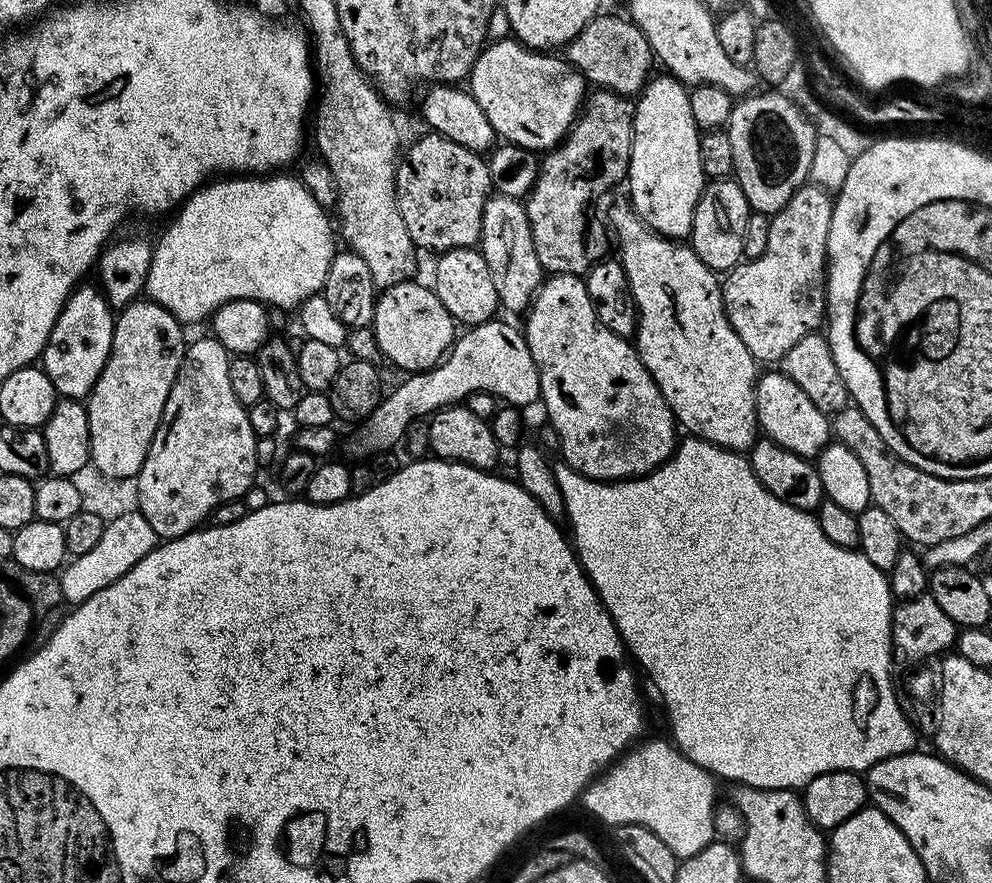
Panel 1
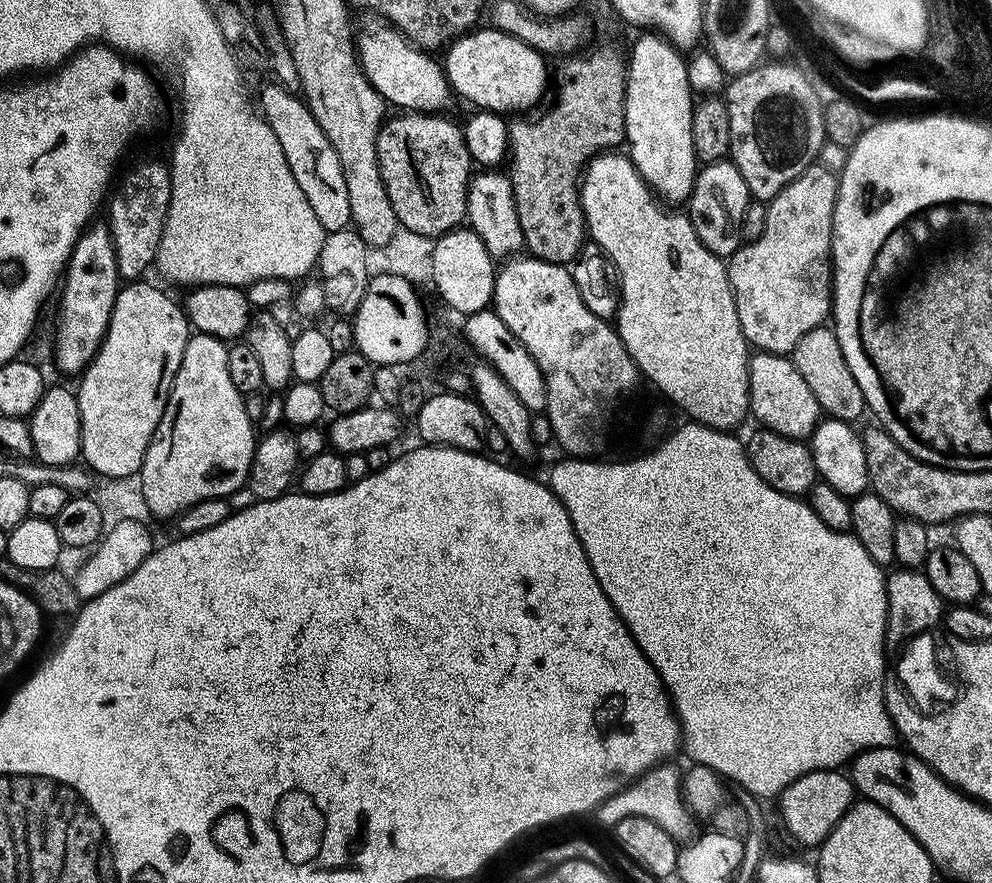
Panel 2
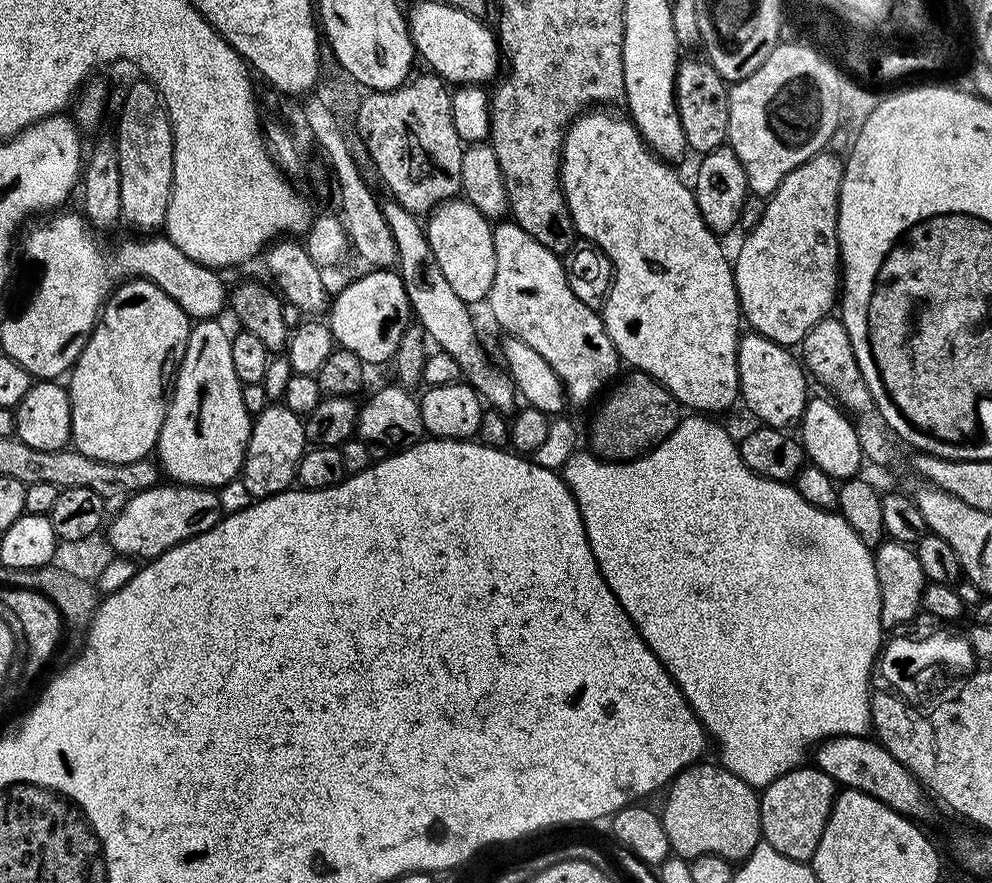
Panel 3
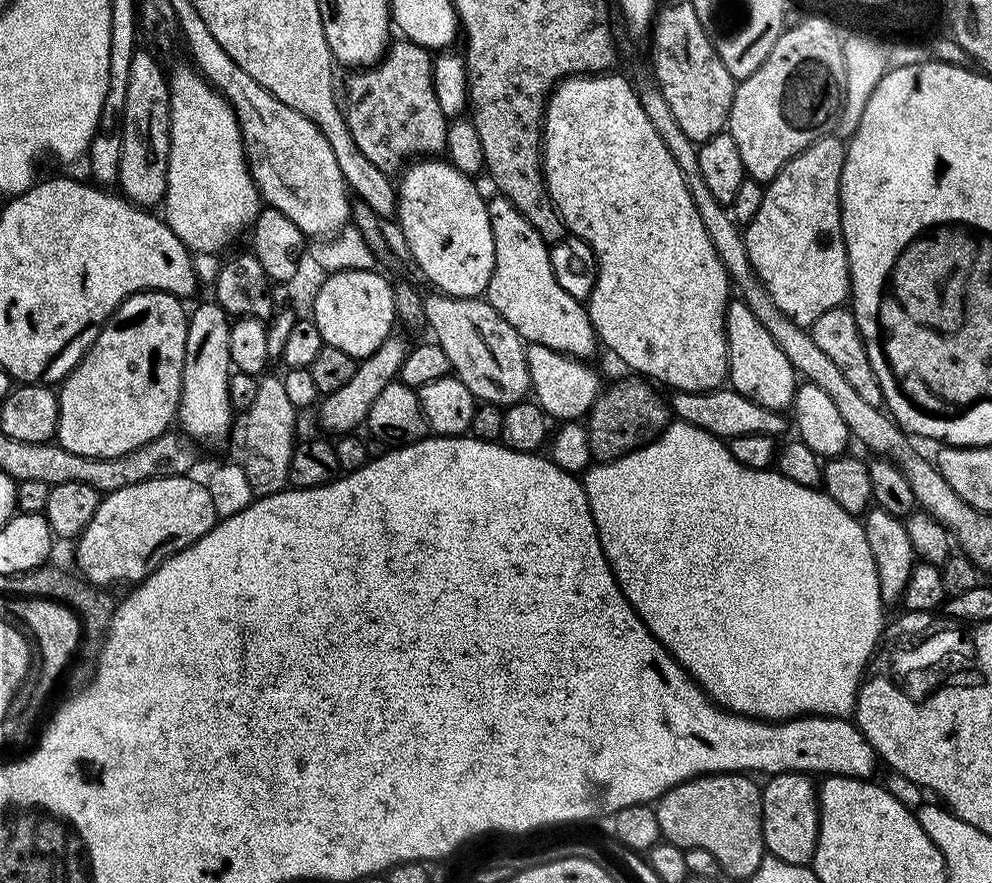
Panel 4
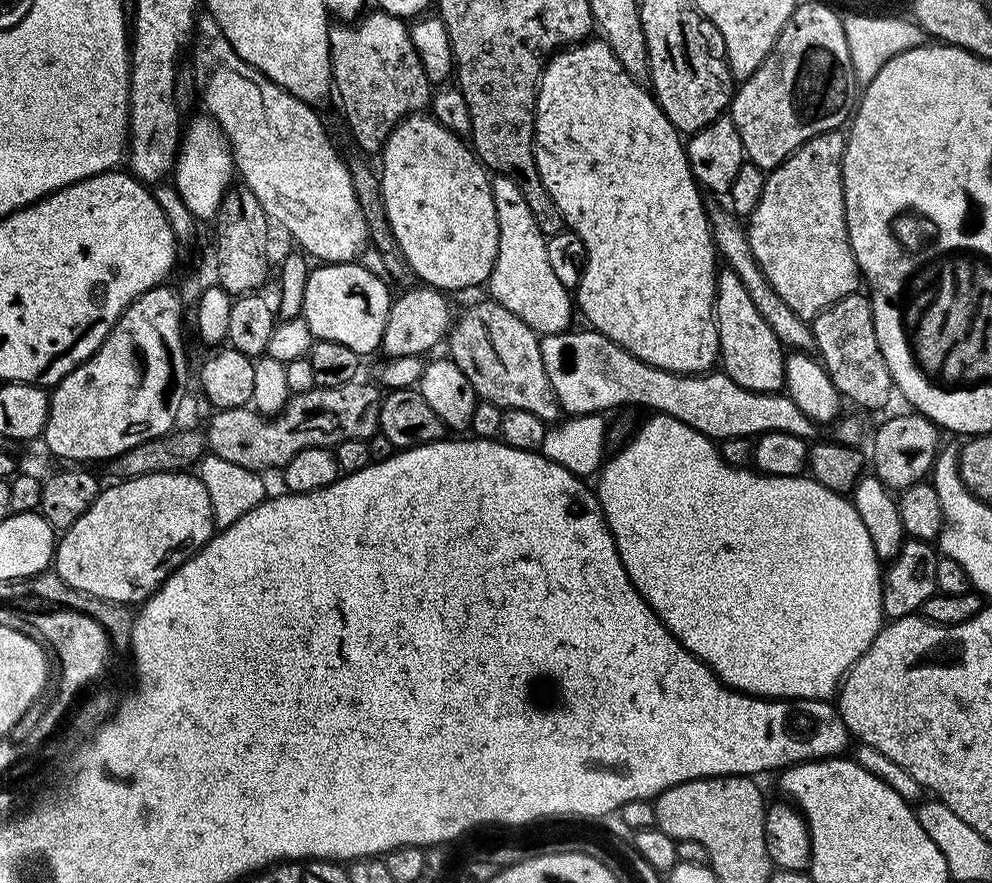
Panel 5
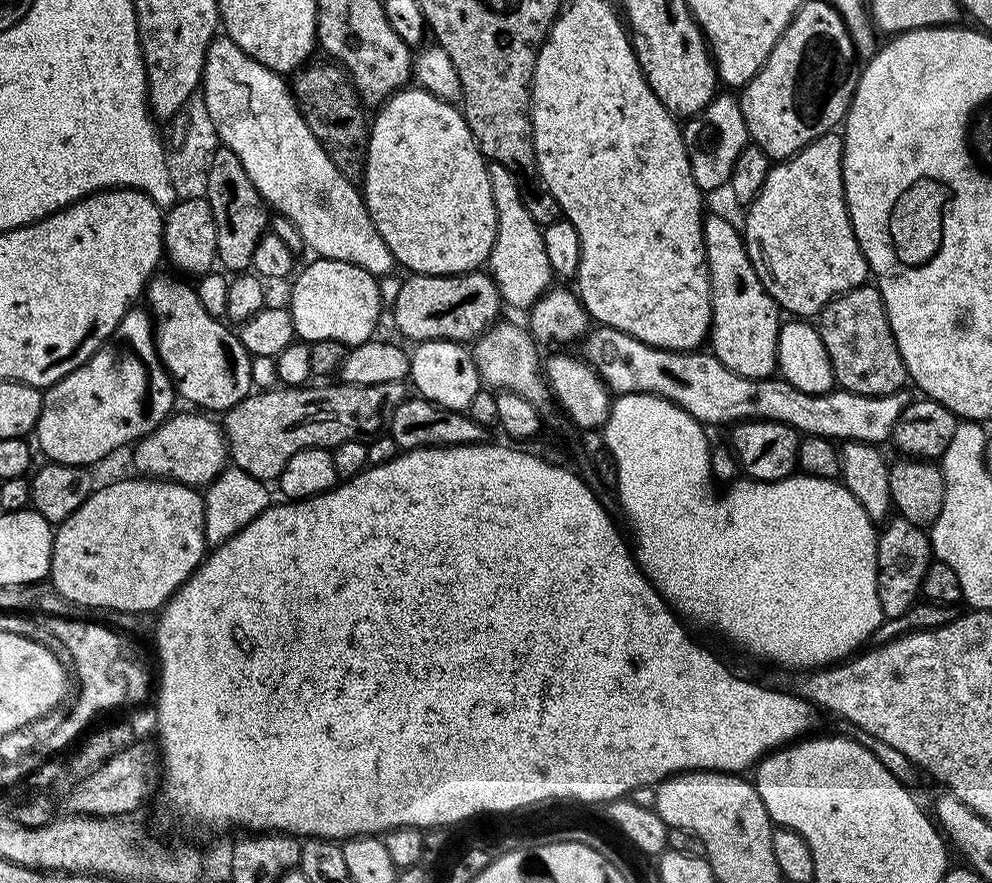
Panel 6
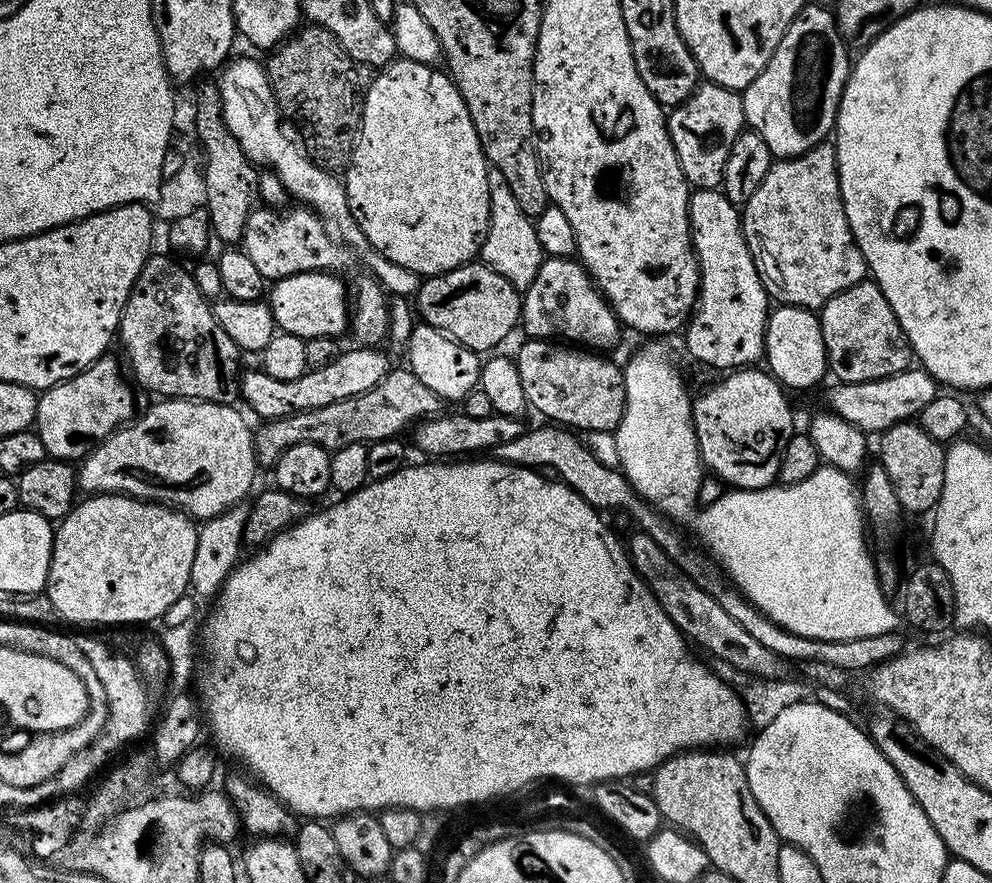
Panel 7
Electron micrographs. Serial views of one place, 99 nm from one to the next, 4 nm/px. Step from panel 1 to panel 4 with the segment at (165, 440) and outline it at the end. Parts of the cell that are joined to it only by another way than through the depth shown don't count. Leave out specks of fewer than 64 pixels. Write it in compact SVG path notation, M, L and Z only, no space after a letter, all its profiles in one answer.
M209 302L191 309L186 334L186 358L182 374L182 394L178 424L197 442L220 440L232 428L234 409L228 393L230 379L230 317L219 304Z

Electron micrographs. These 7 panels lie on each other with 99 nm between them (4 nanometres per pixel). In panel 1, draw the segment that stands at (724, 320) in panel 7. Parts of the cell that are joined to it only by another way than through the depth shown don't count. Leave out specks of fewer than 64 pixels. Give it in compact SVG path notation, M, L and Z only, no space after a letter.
M772 370L756 381L756 422L759 431L778 446L799 456L815 458L830 443L832 425L829 417L814 402L810 402L806 390L790 382L786 374Z

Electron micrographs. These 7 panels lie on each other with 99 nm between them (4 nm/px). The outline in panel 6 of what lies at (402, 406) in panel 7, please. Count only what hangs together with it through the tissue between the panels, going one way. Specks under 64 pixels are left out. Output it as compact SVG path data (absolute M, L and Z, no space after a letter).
M324 382L321 388L275 386L247 396L222 416L222 431L228 442L228 455L235 467L263 482L275 481L286 462L307 448L334 449L342 442L367 441L385 435L390 418L406 399L401 382L362 386Z

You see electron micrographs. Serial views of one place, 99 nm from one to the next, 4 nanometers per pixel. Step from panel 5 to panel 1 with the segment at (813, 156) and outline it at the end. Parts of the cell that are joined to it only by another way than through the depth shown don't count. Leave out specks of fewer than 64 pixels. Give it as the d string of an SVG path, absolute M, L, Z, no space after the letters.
M813 182L805 183L803 188L798 189L790 198L790 202L786 202L786 206L782 206L782 210L777 212L770 219L770 239L766 242L766 250L758 258L753 260L745 259L736 265L731 272L723 277L720 293L724 299L724 309L726 310L726 318L730 322L730 326L734 326L734 334L738 334L738 338L742 338L742 342L746 342L746 350L750 350L750 354L758 362L764 360L772 360L779 362L782 354L786 354L786 350L790 350L790 346L794 346L794 342L798 342L802 338L806 338L806 334L817 331L825 323L826 320L826 265L828 263L828 231L830 230L830 218L832 217L832 206L834 200L829 190L821 188Z

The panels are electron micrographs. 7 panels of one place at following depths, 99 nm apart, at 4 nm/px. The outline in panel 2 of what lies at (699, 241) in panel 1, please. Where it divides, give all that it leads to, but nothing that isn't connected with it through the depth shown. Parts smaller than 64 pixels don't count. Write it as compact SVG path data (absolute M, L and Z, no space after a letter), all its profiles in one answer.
M731 159L705 164L697 171L692 195L686 201L686 214L691 218L694 230L698 238L702 238L702 246L706 246L706 250L721 258L731 258L738 251L749 199L746 178L742 178L738 166Z

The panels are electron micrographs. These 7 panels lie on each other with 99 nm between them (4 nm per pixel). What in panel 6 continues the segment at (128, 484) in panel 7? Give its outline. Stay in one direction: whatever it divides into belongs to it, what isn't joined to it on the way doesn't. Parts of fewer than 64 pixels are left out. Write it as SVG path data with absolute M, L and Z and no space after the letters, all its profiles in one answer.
M188 410L192 412L184 412L173 414L164 421L162 426L154 429L150 435L144 437L135 445L136 451L136 468L141 477L155 478L158 480L172 480L176 484L189 484L191 488L199 489L201 486L207 486L213 480L219 478L220 473L226 468L230 457L228 455L228 442L222 431L221 425L216 424L211 415L201 414L196 410Z

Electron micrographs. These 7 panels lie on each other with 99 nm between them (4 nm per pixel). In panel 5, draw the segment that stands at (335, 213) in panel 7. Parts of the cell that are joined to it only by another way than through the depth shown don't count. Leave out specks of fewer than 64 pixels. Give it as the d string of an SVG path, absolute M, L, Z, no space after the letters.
M210 15L197 17L191 52L197 95L201 103L204 102L205 111L224 131L231 145L235 169L243 178L241 181L258 198L268 218L286 229L309 257L316 257L321 263L355 261L369 243L368 223L354 194L351 169L328 138L317 111L238 58L237 51L226 41L218 22Z

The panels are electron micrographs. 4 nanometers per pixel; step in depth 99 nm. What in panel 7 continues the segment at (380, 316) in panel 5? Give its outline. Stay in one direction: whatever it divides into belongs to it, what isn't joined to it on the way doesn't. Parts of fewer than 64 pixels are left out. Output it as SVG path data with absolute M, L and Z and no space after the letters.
M300 272L296 276L283 276L270 288L272 317L279 331L295 336L339 337L340 331L350 324L350 292L344 289L339 275L330 272Z

